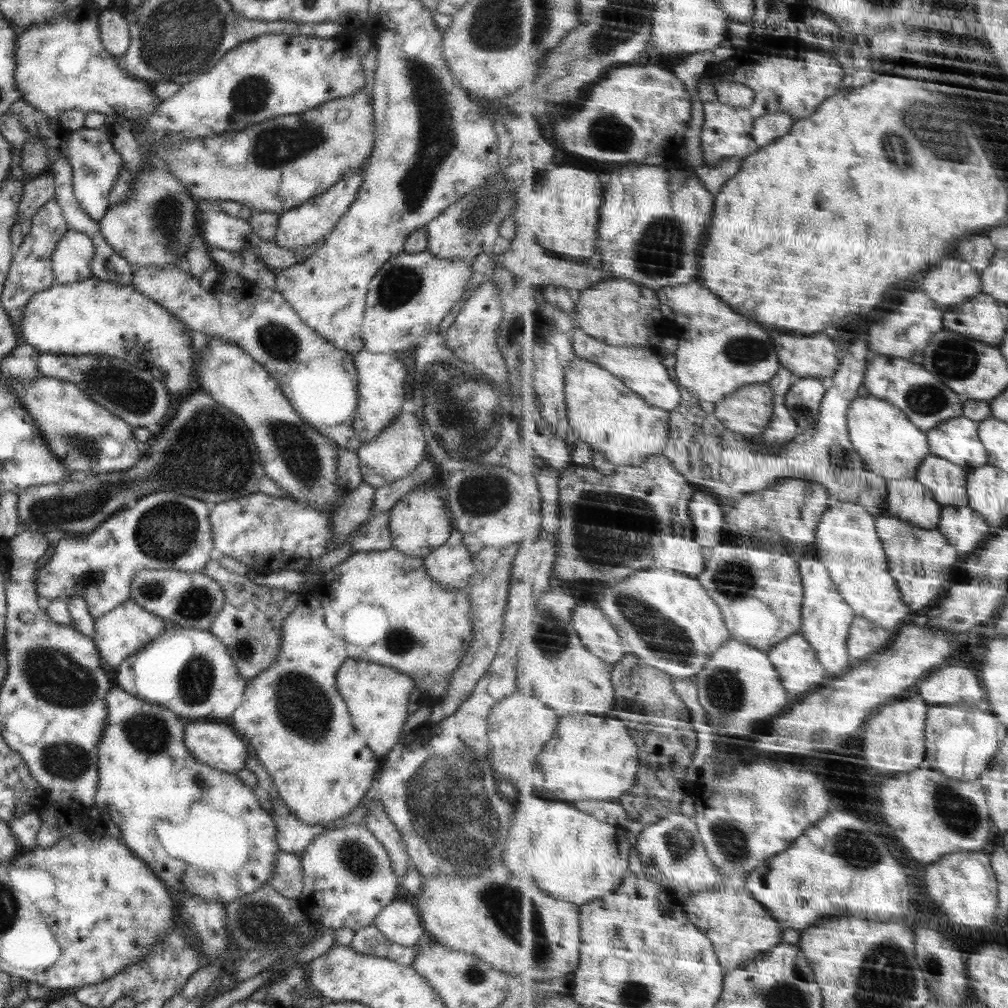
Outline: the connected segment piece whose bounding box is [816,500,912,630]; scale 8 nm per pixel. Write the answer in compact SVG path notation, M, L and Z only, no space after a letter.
M834 500L818 529L818 556L832 570L832 578L840 586L844 598L855 608L858 617L869 618L879 626L892 630L912 614L911 606L903 599L897 578L891 573L891 564L880 536L875 514L854 502Z

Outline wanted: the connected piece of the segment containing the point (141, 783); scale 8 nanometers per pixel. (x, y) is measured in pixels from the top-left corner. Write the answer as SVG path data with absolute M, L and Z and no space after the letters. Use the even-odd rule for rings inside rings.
M116 686L106 693L105 701L108 707L108 716L101 739L97 744L98 782L93 806L97 806L115 822L121 832L121 842L139 859L142 859L168 888L183 890L183 892L195 894L204 900L220 900L229 903L234 898L250 894L262 885L266 885L267 880L272 878L274 866L276 866L276 853L281 850L276 842L277 828L271 814L259 805L252 788L244 784L234 773L211 768L192 756L183 741L186 724L180 720L179 715L174 714L170 709L157 703L149 703ZM168 802L174 802L180 806L210 804L210 806L224 810L228 816L228 822L230 822L230 818L238 820L236 828L240 828L240 832L244 832L248 836L248 838L242 838L244 844L248 846L246 862L236 864L236 866L228 864L225 871L211 873L206 869L192 866L185 860L170 856L155 831L156 816L168 818L162 814L162 808Z

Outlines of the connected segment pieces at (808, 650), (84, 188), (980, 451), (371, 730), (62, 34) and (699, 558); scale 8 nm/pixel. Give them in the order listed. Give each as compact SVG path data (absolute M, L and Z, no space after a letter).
M802 632L787 638L769 653L789 692L814 692L830 680L818 651Z
M85 126L74 131L65 131L64 150L73 170L73 191L78 204L92 220L99 221L109 207L111 188L121 166L120 154L112 147L111 133L104 128L91 129Z
M964 415L927 431L932 453L963 466L970 473L986 466L991 455L980 436L980 423Z
M348 657L337 670L336 686L348 707L354 728L379 759L385 757L402 738L415 680L395 668Z
M82 1L62 18L18 30L16 87L21 98L45 113L57 130L57 120L65 110L141 120L160 104L153 83L126 74L117 65L118 58L104 49L99 22L103 8L93 8L91 3Z
M664 453L640 466L619 466L613 475L573 463L561 476L560 493L562 538L554 577L558 585L584 578L620 580L648 569L648 564L695 577L707 569L709 549L696 540L690 510L696 492Z

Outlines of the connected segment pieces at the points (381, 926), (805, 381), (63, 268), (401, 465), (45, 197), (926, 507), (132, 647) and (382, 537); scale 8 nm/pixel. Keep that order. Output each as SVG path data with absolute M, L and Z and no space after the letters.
M395 899L378 913L373 924L390 942L406 946L417 945L426 932L416 908Z
M800 378L787 394L786 404L802 432L819 426L824 397L828 393L821 378Z
M67 230L51 256L56 285L72 285L92 278L94 253L92 239L87 234Z
M403 410L396 415L396 418L392 419L392 422L389 422L388 426L384 427L379 435L376 435L373 439L364 440L362 446L356 449L355 453L359 458L363 481L373 486L374 489L407 477L424 459L428 458L426 439L419 418Z
M52 171L42 172L24 185L22 198L17 210L18 221L32 218L33 214L55 195L55 178Z
M887 479L889 512L904 521L927 529L938 529L945 506L937 502L932 490L916 479Z
M128 600L96 618L95 634L93 641L100 653L100 658L106 666L118 666L123 664L124 658L142 649L152 638L159 636L167 629L168 620L144 610L133 600Z
M390 511L371 516L369 521L357 530L358 534L350 544L352 554L390 549L393 540L388 522L390 522Z

